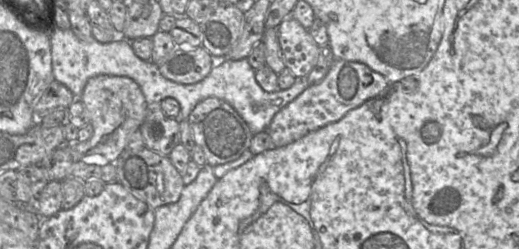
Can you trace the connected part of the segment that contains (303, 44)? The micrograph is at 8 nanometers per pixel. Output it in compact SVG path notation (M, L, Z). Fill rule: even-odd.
M287 17L278 26L278 39L286 68L295 78L307 77L320 53L309 31L294 18Z

